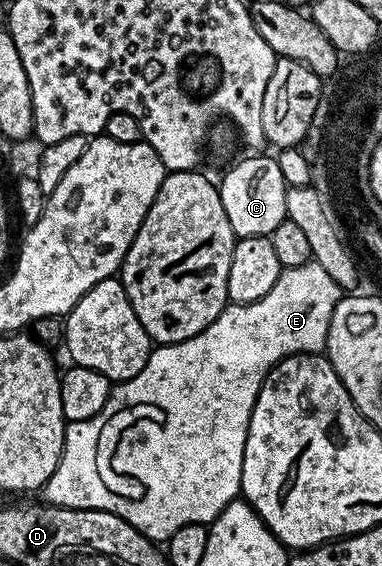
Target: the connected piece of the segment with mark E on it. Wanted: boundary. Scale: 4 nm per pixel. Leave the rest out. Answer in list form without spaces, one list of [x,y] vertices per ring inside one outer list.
[[[311,261],[304,265],[288,267],[280,273],[280,277],[276,277],[276,285],[272,285],[272,289],[268,289],[268,293],[264,293],[260,301],[230,303],[220,313],[220,317],[216,317],[216,321],[212,321],[208,329],[196,333],[196,337],[188,337],[188,341],[179,343],[155,346],[150,352],[144,369],[140,369],[136,377],[123,379],[111,386],[108,401],[104,409],[96,413],[96,417],[88,417],[88,421],[67,423],[66,448],[62,450],[56,473],[52,473],[52,477],[44,488],[45,502],[72,509],[104,509],[108,513],[116,513],[124,517],[128,525],[140,529],[144,537],[155,541],[169,541],[172,533],[176,533],[176,529],[184,529],[184,525],[210,524],[231,501],[239,498],[242,489],[242,466],[244,465],[244,445],[248,437],[248,425],[252,417],[252,409],[256,405],[256,397],[266,380],[266,374],[281,359],[287,359],[289,355],[325,352],[328,325],[332,321],[332,313],[343,294],[343,288],[338,287],[336,281],[332,281],[332,277],[328,277],[328,272],[319,263]]]

